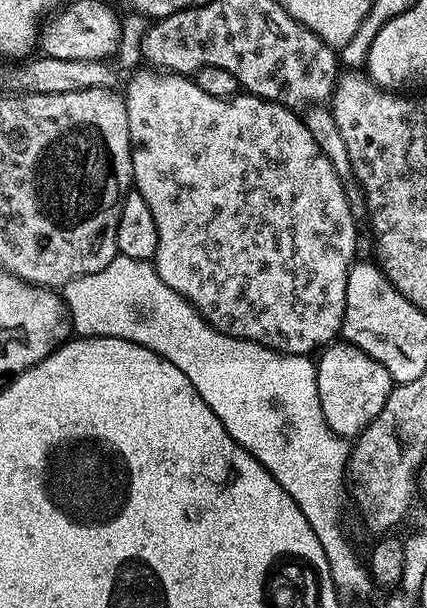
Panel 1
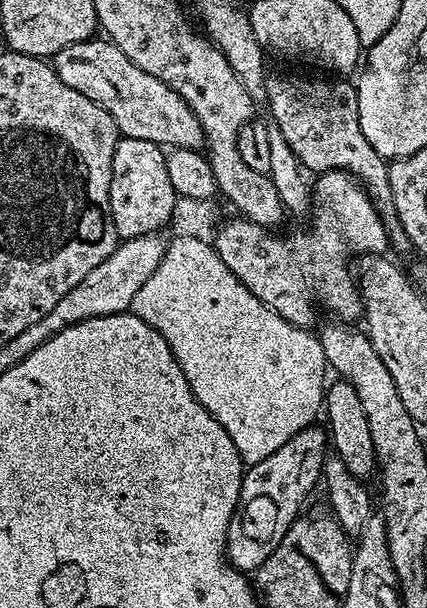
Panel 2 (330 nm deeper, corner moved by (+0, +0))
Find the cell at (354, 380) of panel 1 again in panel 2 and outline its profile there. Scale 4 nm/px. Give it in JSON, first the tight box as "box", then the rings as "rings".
{"box":[224,426,330,573],"rings":[[[309,426],[302,429],[286,446],[274,450],[270,458],[251,465],[242,478],[238,502],[230,518],[224,543],[227,563],[236,571],[255,573],[256,569],[274,554],[274,546],[282,542],[286,530],[301,515],[304,499],[321,483],[324,461],[330,455],[330,437],[323,427]]]}

